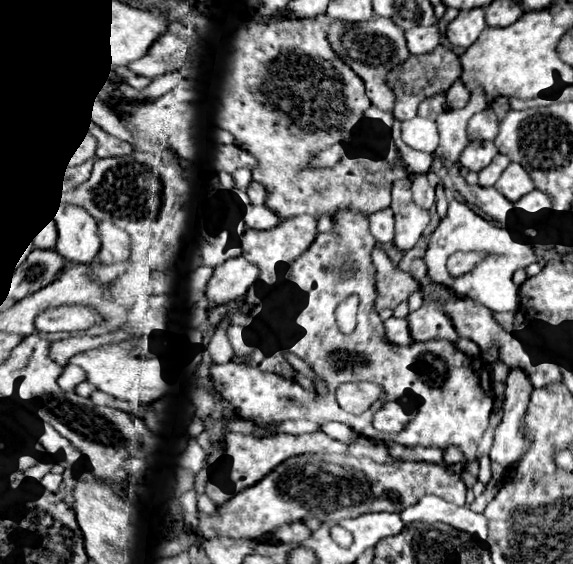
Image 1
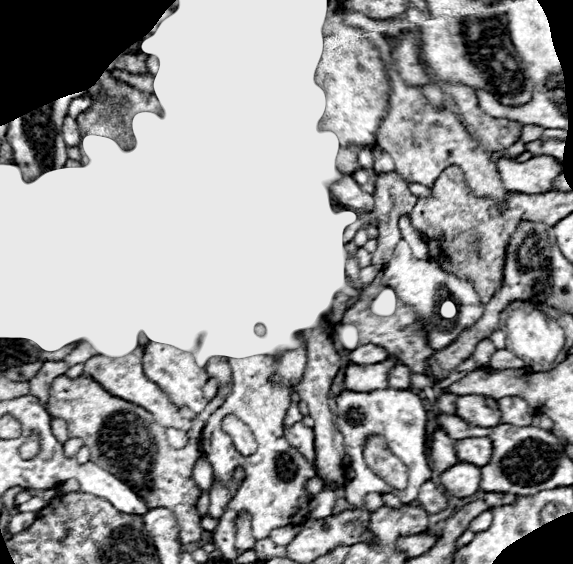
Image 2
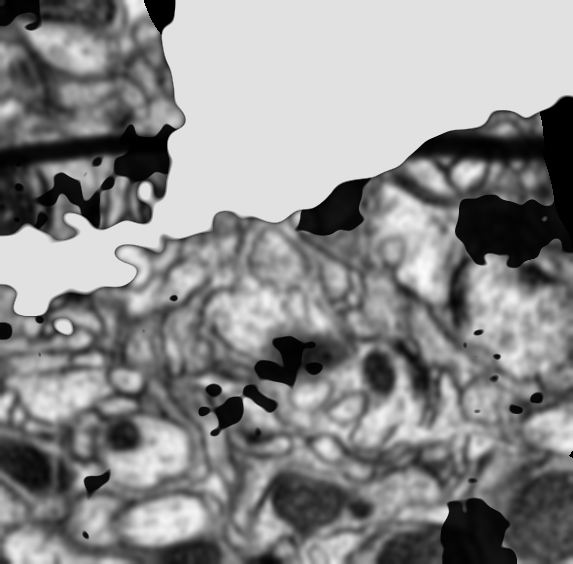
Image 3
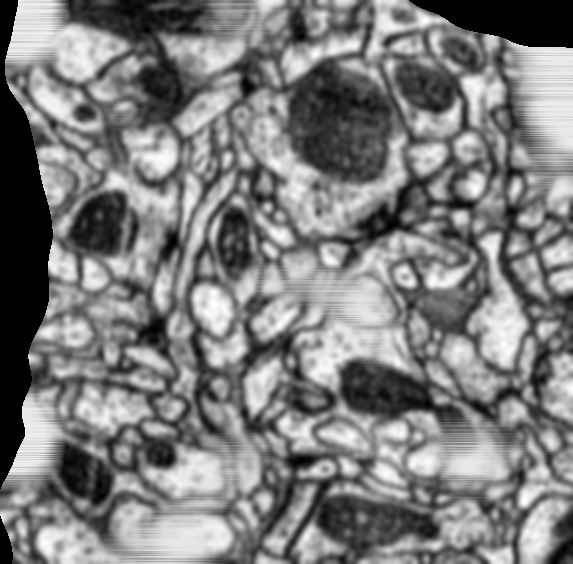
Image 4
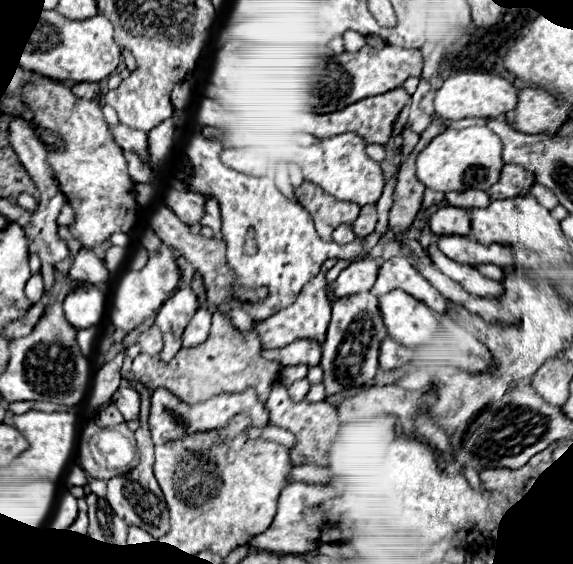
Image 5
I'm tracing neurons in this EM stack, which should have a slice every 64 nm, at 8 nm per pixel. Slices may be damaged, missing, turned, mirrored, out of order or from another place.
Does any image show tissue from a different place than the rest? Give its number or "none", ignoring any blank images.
none

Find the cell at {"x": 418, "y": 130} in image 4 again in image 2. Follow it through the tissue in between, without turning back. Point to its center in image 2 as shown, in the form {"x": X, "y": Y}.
{"x": 535, "y": 268}

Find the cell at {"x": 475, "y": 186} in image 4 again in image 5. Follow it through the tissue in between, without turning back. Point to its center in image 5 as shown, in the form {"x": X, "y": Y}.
{"x": 127, "y": 401}

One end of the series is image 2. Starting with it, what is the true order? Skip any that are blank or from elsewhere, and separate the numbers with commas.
2, 5, 1, 3, 4

